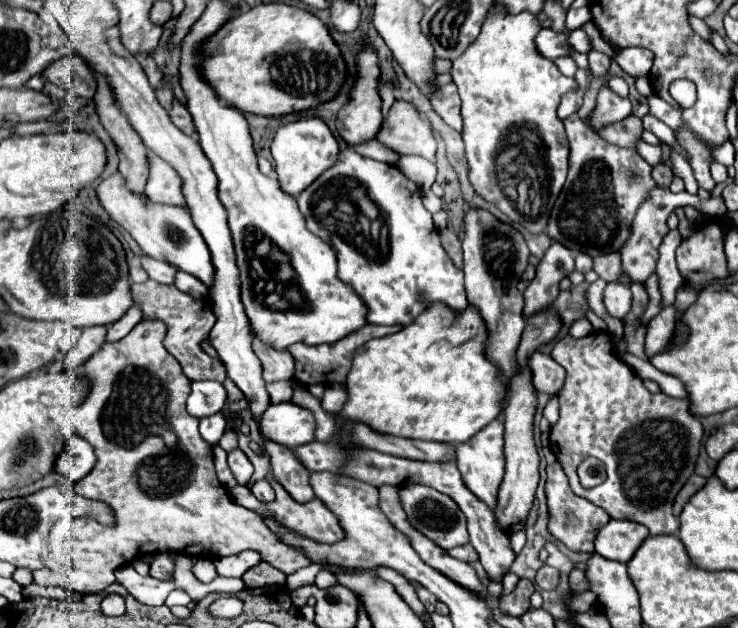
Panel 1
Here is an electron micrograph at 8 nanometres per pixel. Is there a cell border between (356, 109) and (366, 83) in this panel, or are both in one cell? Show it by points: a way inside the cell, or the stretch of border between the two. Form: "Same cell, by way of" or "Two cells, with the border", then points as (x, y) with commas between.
Same cell, by way of (369, 100)

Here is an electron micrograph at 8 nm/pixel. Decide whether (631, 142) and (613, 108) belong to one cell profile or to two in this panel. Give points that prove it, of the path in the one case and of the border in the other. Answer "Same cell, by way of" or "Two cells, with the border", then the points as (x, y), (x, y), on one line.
Two cells, with the border (598, 133), (604, 131), (610, 125), (621, 122), (621, 120), (624, 120), (632, 113)

